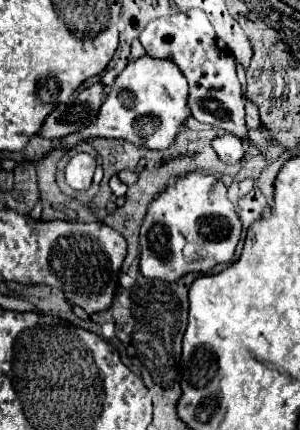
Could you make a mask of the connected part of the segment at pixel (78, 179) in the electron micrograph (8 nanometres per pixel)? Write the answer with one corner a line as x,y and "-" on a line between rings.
77,153
65,167
65,179
77,191
89,189
93,173
95,173
95,159
89,153

